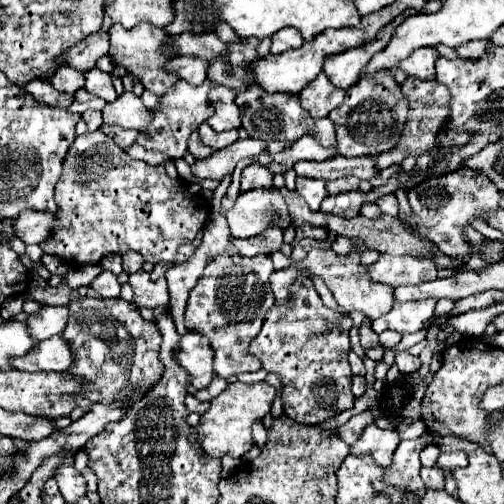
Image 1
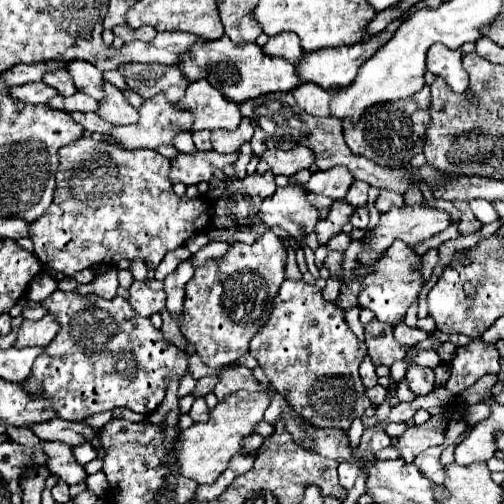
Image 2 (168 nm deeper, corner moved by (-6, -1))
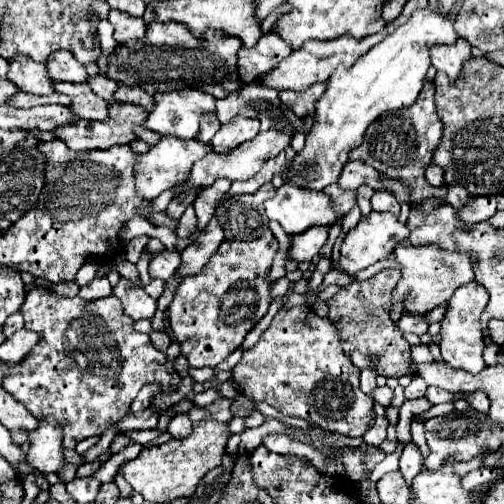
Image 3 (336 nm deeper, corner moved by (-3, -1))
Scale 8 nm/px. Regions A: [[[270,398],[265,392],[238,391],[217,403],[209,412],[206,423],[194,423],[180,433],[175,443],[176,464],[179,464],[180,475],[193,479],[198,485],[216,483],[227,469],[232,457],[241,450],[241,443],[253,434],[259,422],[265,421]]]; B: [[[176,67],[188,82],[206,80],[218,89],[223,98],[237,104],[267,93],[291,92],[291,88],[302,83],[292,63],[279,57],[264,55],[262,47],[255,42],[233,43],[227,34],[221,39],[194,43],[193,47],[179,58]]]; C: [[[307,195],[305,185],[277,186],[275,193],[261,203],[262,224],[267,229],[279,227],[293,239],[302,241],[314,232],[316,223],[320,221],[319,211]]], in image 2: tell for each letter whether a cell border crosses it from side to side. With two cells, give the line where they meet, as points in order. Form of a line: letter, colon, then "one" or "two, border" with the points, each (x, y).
A: one
B: one
C: one

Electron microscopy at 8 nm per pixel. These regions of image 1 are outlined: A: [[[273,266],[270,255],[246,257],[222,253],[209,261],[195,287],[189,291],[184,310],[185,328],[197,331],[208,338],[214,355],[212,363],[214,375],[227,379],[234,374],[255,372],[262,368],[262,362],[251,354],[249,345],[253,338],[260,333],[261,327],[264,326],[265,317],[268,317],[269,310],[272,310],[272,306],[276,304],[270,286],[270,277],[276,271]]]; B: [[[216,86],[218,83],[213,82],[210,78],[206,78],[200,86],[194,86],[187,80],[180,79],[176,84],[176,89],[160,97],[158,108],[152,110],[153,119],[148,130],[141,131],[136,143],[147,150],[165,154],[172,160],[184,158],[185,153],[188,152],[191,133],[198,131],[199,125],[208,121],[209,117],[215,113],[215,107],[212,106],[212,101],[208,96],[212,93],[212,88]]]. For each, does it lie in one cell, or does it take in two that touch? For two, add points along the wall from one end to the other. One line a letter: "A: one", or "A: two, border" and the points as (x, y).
A: one
B: one

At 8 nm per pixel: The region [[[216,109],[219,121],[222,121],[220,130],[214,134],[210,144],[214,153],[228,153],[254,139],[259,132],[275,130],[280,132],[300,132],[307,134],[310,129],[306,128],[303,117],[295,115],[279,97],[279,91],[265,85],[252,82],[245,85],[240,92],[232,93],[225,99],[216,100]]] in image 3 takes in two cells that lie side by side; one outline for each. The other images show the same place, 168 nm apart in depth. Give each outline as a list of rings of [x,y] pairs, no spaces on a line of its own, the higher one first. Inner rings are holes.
[[[257,82],[245,85],[240,92],[232,93],[225,99],[216,100],[216,109],[219,121],[229,121],[237,115],[258,119],[259,132],[310,132],[304,118],[295,115],[282,102],[277,89]]]
[[[243,115],[233,116],[229,121],[222,121],[220,130],[214,134],[210,144],[214,153],[228,153],[254,139],[259,133],[260,123],[258,119],[244,117]]]

